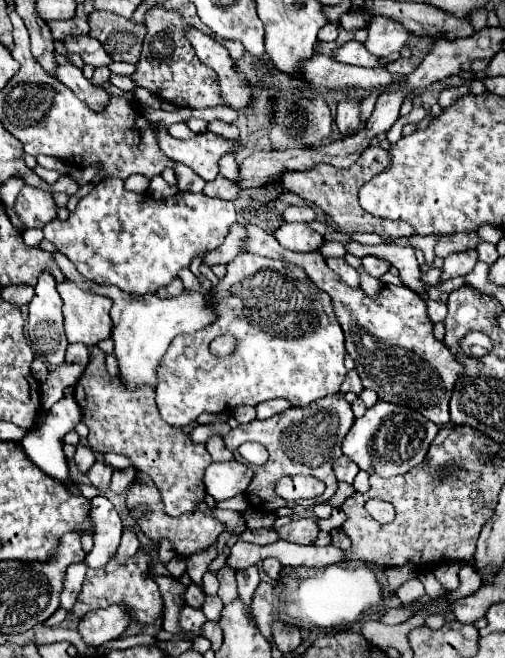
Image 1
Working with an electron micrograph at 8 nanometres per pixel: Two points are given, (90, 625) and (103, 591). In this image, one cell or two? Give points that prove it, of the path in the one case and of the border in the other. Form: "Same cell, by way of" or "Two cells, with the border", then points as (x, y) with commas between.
Two cells, with the border (81, 618), (83, 618), (86, 615), (86, 612), (93, 612), (113, 605), (120, 605), (122, 606), (122, 608), (125, 608), (130, 613), (131, 620)

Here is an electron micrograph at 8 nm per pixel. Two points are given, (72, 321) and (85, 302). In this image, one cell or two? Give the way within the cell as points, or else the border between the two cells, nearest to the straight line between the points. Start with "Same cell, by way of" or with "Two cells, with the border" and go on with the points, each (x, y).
Same cell, by way of (81, 328)

